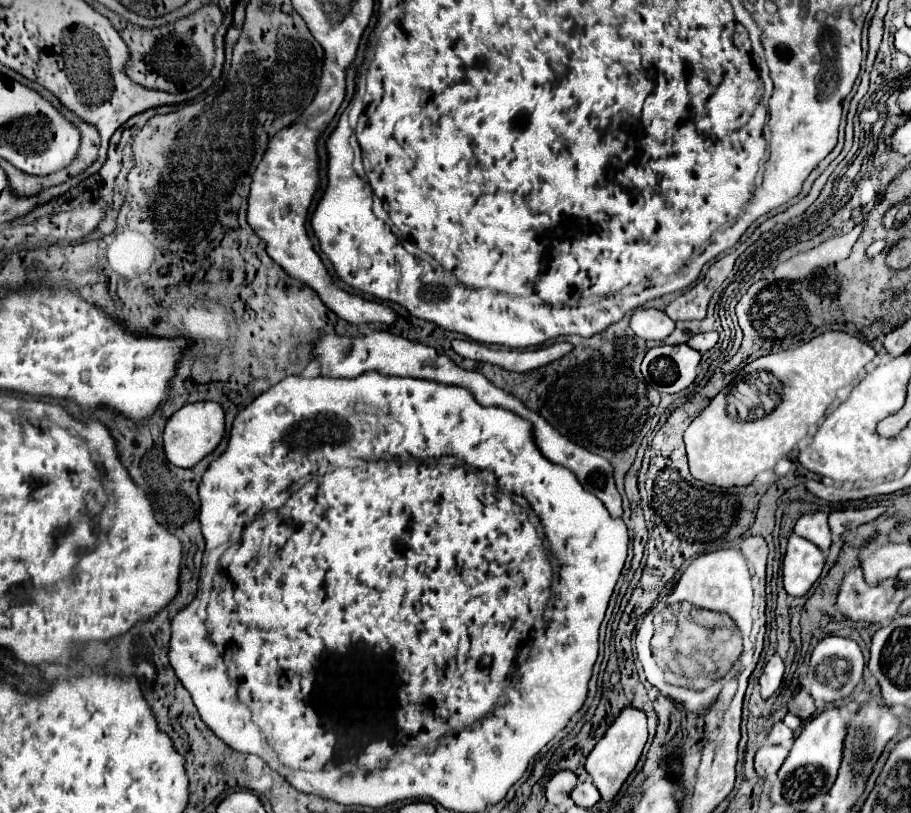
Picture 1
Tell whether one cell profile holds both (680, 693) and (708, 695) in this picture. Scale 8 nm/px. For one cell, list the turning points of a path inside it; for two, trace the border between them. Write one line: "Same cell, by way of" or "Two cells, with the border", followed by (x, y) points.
Same cell, by way of (694, 699)

